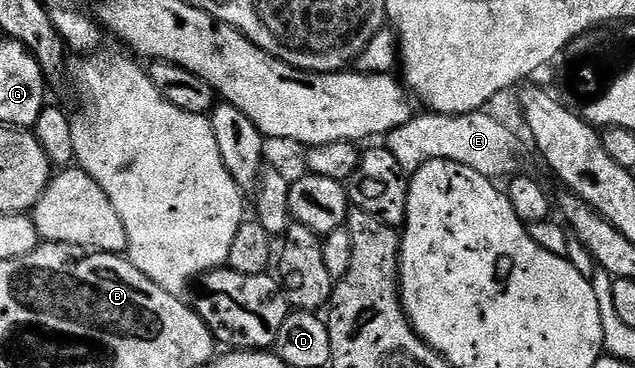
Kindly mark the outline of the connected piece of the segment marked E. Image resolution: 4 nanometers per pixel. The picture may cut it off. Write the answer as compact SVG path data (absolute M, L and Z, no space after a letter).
M489 111L457 115L423 113L413 115L410 121L392 130L384 140L385 147L407 175L415 174L436 159L465 164L493 180L501 180L504 176L510 178L523 171L521 140L504 123L488 114Z

